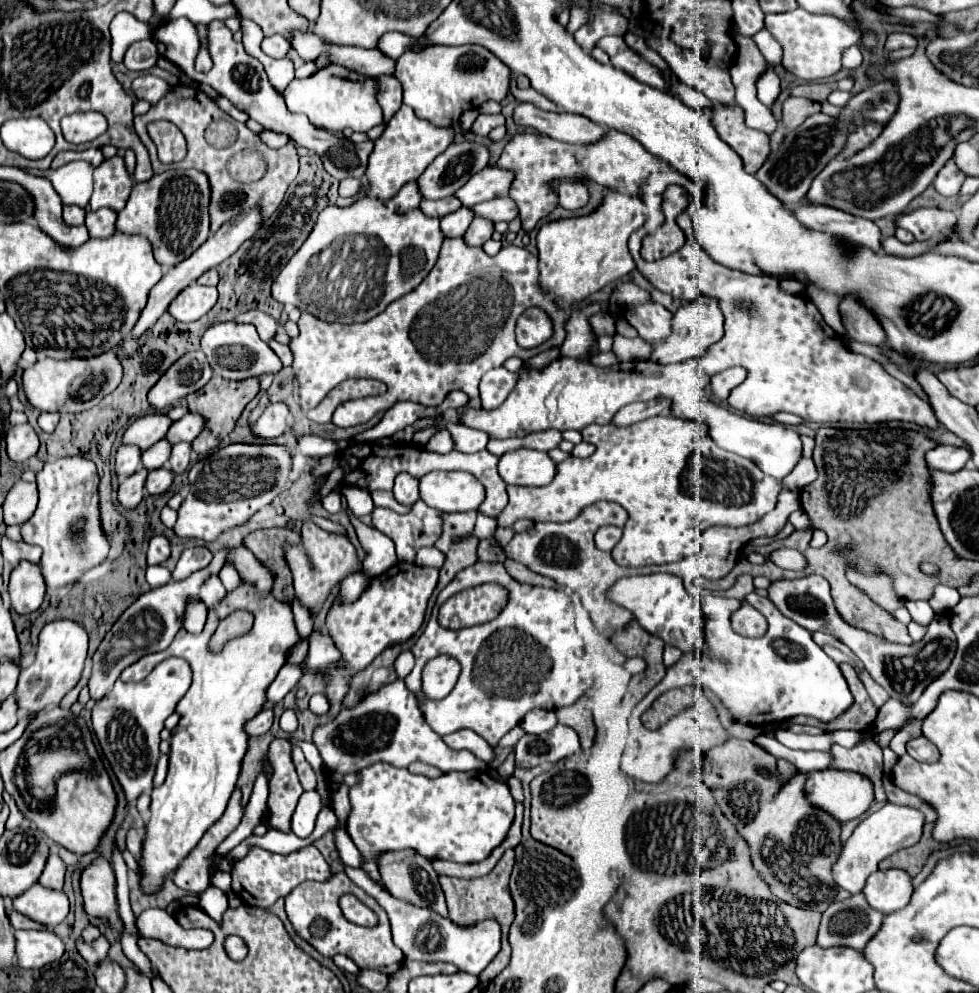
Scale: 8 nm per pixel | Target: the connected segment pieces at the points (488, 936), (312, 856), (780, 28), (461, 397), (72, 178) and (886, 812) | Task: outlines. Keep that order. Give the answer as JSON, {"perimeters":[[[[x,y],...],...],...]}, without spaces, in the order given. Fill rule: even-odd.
{"perimeters":[[[[345,868],[347,876],[363,888],[367,894],[371,894],[381,908],[389,914],[391,920],[391,930],[393,930],[393,942],[399,946],[405,954],[407,960],[423,960],[423,962],[451,962],[459,970],[469,972],[469,974],[479,974],[487,964],[497,956],[501,950],[501,926],[497,920],[487,918],[471,926],[457,926],[449,918],[439,916],[431,908],[419,908],[407,900],[399,900],[391,896],[379,882],[371,880],[365,870],[361,868]]],[[[253,846],[245,858],[233,862],[231,876],[233,876],[233,892],[243,900],[243,904],[269,908],[275,904],[277,898],[287,896],[301,882],[305,882],[305,880],[323,882],[323,880],[329,880],[333,876],[333,872],[315,846],[307,846],[307,848],[297,850],[289,856],[273,854],[273,852],[267,852],[263,848]]],[[[803,8],[783,14],[767,14],[765,28],[783,46],[783,68],[803,80],[821,80],[837,74],[841,70],[843,52],[859,42],[859,34],[835,16],[809,14]]],[[[450,392],[443,401],[443,404],[439,406],[439,412],[447,410],[447,408],[459,410],[459,406],[461,406],[461,408],[467,406],[467,396],[465,396],[463,392]]],[[[79,160],[79,162],[69,162],[57,170],[23,169],[23,171],[33,176],[45,176],[51,180],[53,188],[61,196],[63,204],[77,204],[85,208],[89,204],[91,192],[89,186],[93,188],[93,166]]],[[[887,802],[881,810],[873,812],[869,818],[865,818],[855,828],[853,836],[845,842],[841,856],[839,856],[837,864],[833,866],[835,882],[851,894],[861,892],[863,886],[865,886],[867,876],[877,870],[877,864],[883,858],[887,858],[889,854],[893,854],[901,848],[909,848],[909,846],[919,842],[919,838],[923,834],[923,824],[925,824],[923,812],[919,812],[915,808],[909,808],[909,806],[897,806],[897,804]]]]}

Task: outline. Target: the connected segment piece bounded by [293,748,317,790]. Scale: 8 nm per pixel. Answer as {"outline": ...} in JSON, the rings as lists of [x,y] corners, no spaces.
{"outline":[[[293,748],[293,764],[297,768],[297,774],[299,774],[299,780],[301,780],[301,786],[305,790],[315,790],[315,774],[311,770],[311,766],[307,764],[301,748]]]}

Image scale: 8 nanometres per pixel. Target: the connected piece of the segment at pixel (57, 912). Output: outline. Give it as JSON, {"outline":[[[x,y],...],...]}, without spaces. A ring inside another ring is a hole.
{"outline":[[[35,882],[33,888],[13,898],[13,908],[39,924],[55,928],[69,914],[69,898],[65,892],[43,888]]]}

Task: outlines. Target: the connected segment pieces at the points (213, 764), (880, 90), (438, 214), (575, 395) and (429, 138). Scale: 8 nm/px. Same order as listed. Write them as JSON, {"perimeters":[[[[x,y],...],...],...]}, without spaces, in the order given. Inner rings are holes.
{"perimeters":[[[[241,580],[239,586],[225,594],[225,598],[207,610],[205,630],[191,634],[181,628],[173,644],[157,654],[147,654],[123,670],[123,682],[139,682],[153,668],[155,660],[169,656],[185,658],[193,670],[193,684],[177,704],[179,724],[171,732],[169,772],[165,782],[151,794],[151,820],[143,842],[141,858],[141,886],[161,886],[167,874],[173,874],[179,862],[197,846],[201,836],[225,812],[229,796],[237,784],[241,760],[247,752],[245,722],[255,718],[267,702],[265,692],[275,680],[281,666],[287,662],[289,650],[301,640],[291,606],[275,600],[271,590],[261,596],[255,584]],[[235,610],[253,612],[253,628],[237,638],[225,642],[219,652],[209,650],[209,640],[217,624]]],[[[883,80],[855,96],[851,96],[847,110],[839,116],[839,118],[829,118],[821,112],[809,116],[799,128],[789,130],[785,134],[785,140],[781,142],[777,152],[771,152],[767,162],[761,166],[761,170],[757,172],[759,182],[773,194],[777,196],[785,206],[795,206],[803,200],[803,196],[807,194],[811,180],[823,170],[823,166],[833,160],[843,144],[845,138],[855,132],[855,128],[859,124],[863,124],[865,120],[875,120],[879,124],[887,124],[891,120],[891,116],[895,114],[899,104],[899,92],[895,88],[893,80]]],[[[451,196],[451,198],[443,198],[443,200],[423,200],[421,202],[421,208],[427,216],[433,216],[433,218],[443,218],[451,212],[455,212],[457,208],[461,206],[459,198]]],[[[559,356],[547,366],[535,370],[525,364],[517,370],[517,384],[507,396],[507,400],[495,408],[465,408],[461,412],[463,426],[483,430],[489,438],[523,438],[531,432],[541,430],[583,430],[589,424],[609,424],[615,412],[631,402],[647,402],[665,398],[671,402],[669,410],[677,418],[689,418],[699,424],[707,424],[711,440],[729,452],[753,460],[765,474],[781,480],[785,478],[801,460],[801,440],[799,434],[783,424],[765,424],[759,420],[749,420],[713,402],[707,394],[711,376],[699,368],[697,360],[685,360],[679,364],[657,364],[651,360],[641,362],[617,362],[613,366],[601,368],[581,358]]],[[[401,106],[389,124],[385,126],[385,132],[381,134],[379,140],[375,140],[373,154],[369,156],[369,166],[367,166],[367,184],[369,184],[369,196],[379,198],[387,202],[393,198],[401,186],[407,182],[417,180],[425,168],[441,154],[447,150],[447,146],[453,142],[455,130],[453,128],[441,128],[431,124],[429,120],[421,120],[415,116],[415,112],[409,106]]]]}

